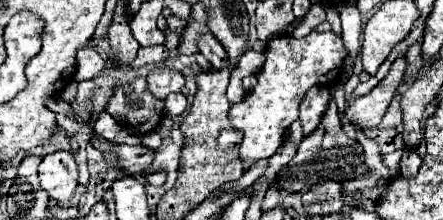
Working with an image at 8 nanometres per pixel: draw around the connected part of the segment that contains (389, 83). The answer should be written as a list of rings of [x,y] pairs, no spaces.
[[[398,56],[394,60],[388,76],[376,88],[372,88],[368,94],[364,94],[356,100],[350,100],[346,104],[344,124],[350,124],[360,130],[376,126],[382,120],[386,108],[390,106],[404,70],[406,70],[406,60],[404,60],[404,56]]]

